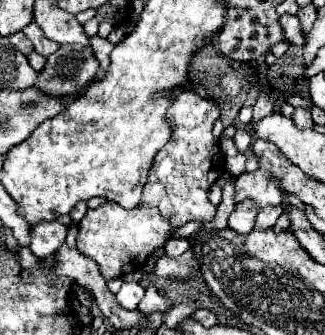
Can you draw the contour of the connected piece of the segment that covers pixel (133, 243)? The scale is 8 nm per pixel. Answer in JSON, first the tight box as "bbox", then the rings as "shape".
{"bbox":[77,91,225,279],"shape":[[[183,91],[179,95],[179,99],[173,99],[173,105],[169,107],[167,115],[173,119],[175,123],[175,131],[169,139],[169,143],[157,153],[151,171],[149,171],[149,179],[143,187],[143,195],[141,201],[135,209],[123,209],[117,203],[107,201],[105,205],[97,207],[97,209],[89,209],[85,213],[85,217],[79,221],[79,235],[77,235],[77,249],[95,259],[99,265],[99,271],[105,279],[111,277],[123,277],[131,271],[143,269],[143,265],[147,263],[149,255],[153,255],[155,249],[163,247],[165,241],[169,239],[171,231],[175,227],[181,227],[189,221],[213,221],[217,215],[217,207],[209,201],[207,193],[209,187],[213,183],[217,183],[217,179],[221,179],[225,175],[225,157],[221,155],[221,147],[219,147],[219,139],[213,137],[213,123],[219,119],[221,115],[221,107],[219,103],[215,103],[213,99],[199,99],[199,95],[195,95],[195,91]]]}

